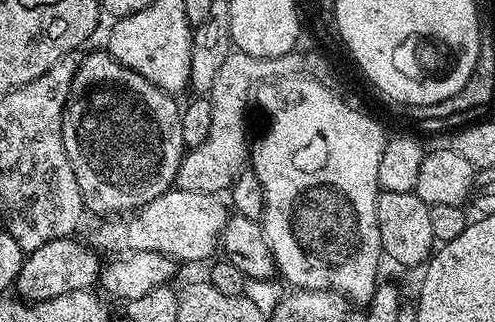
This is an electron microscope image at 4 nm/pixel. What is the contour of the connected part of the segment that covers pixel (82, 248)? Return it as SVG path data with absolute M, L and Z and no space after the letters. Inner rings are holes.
M77 237L56 239L28 252L17 274L16 294L29 303L38 303L44 299L59 297L63 293L90 290L98 282L103 259L88 242L85 243L80 243Z

